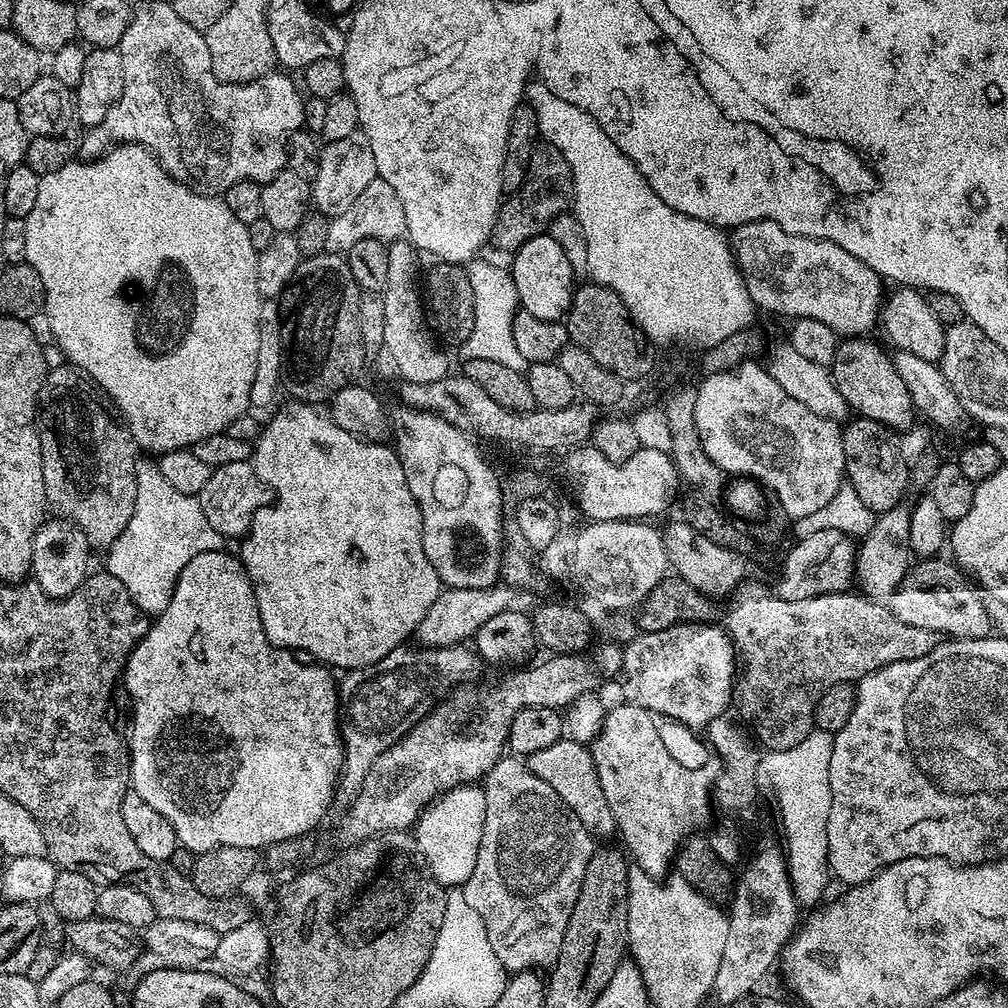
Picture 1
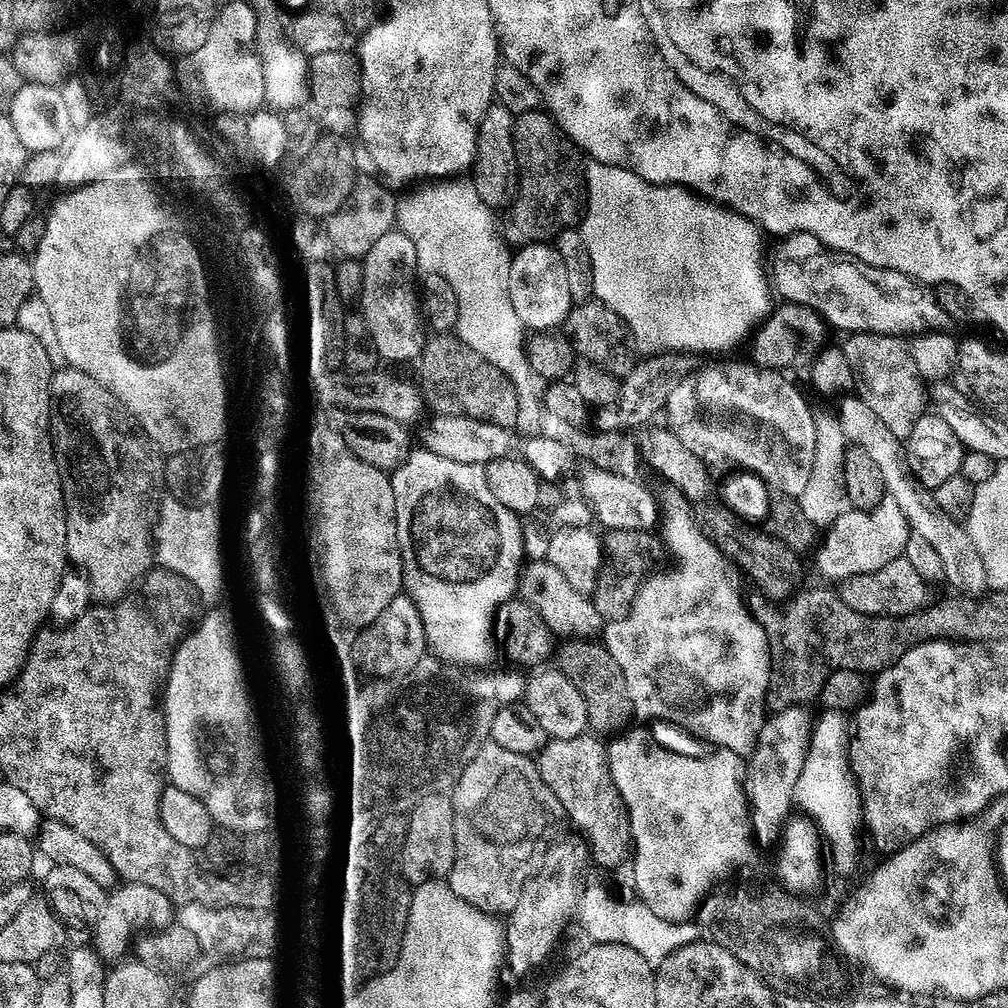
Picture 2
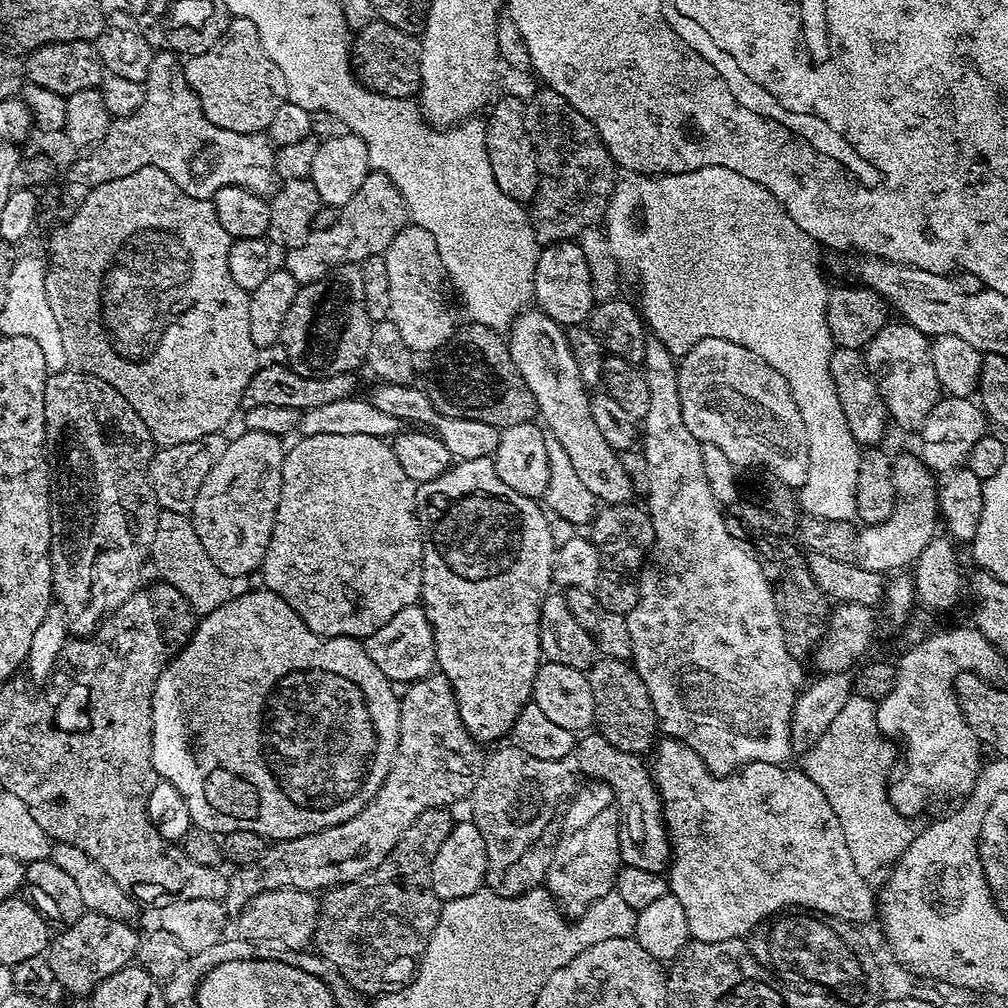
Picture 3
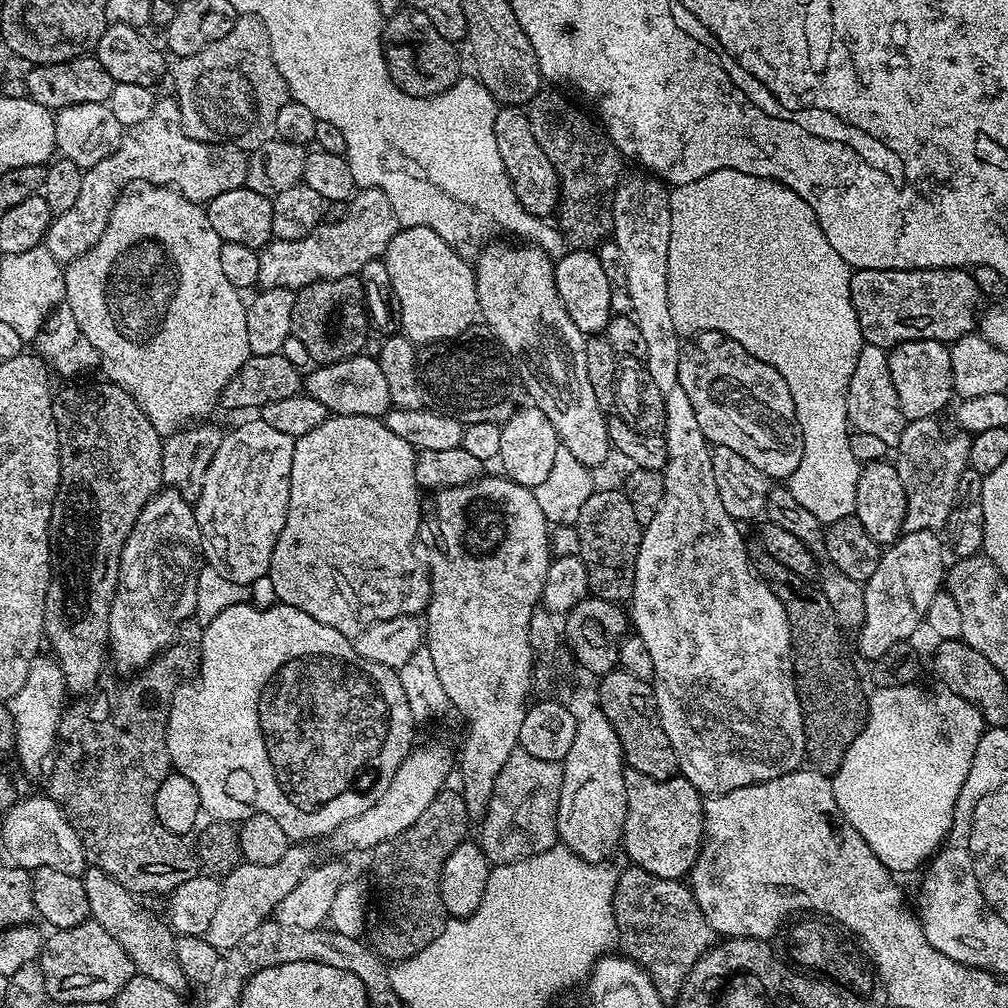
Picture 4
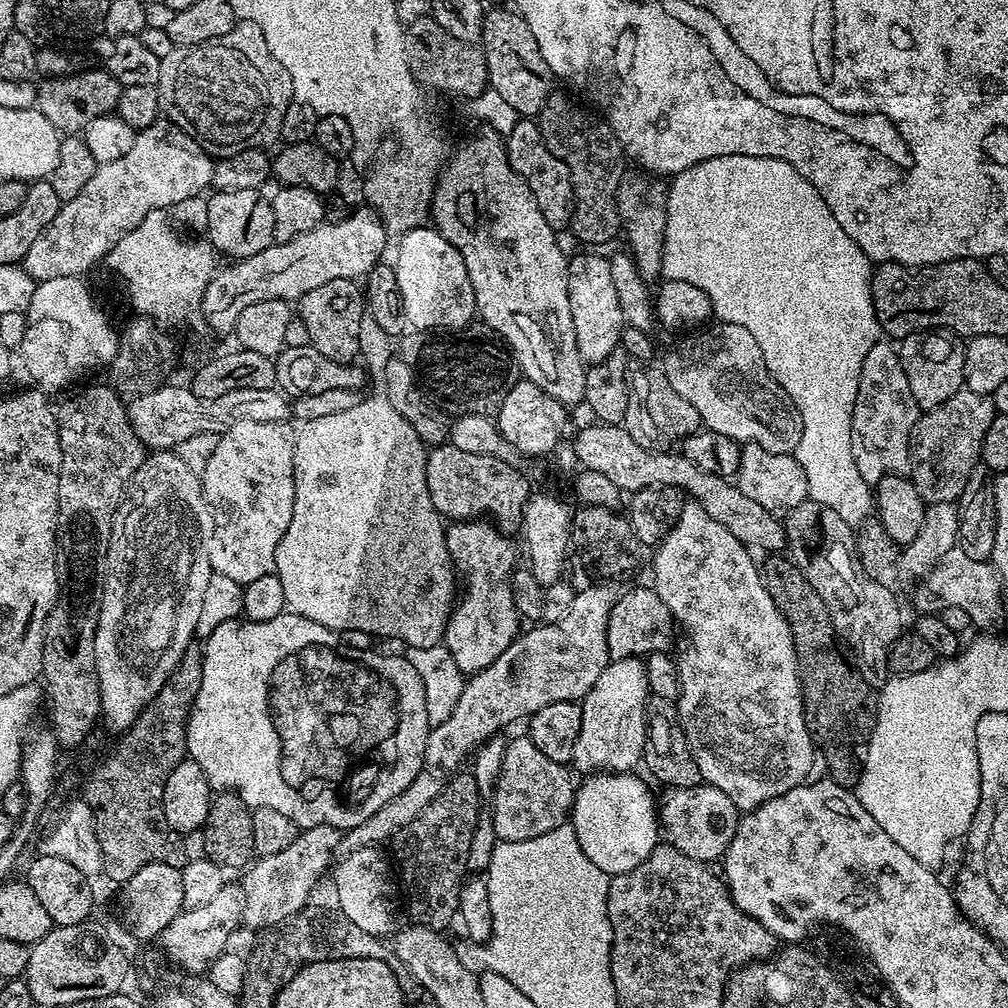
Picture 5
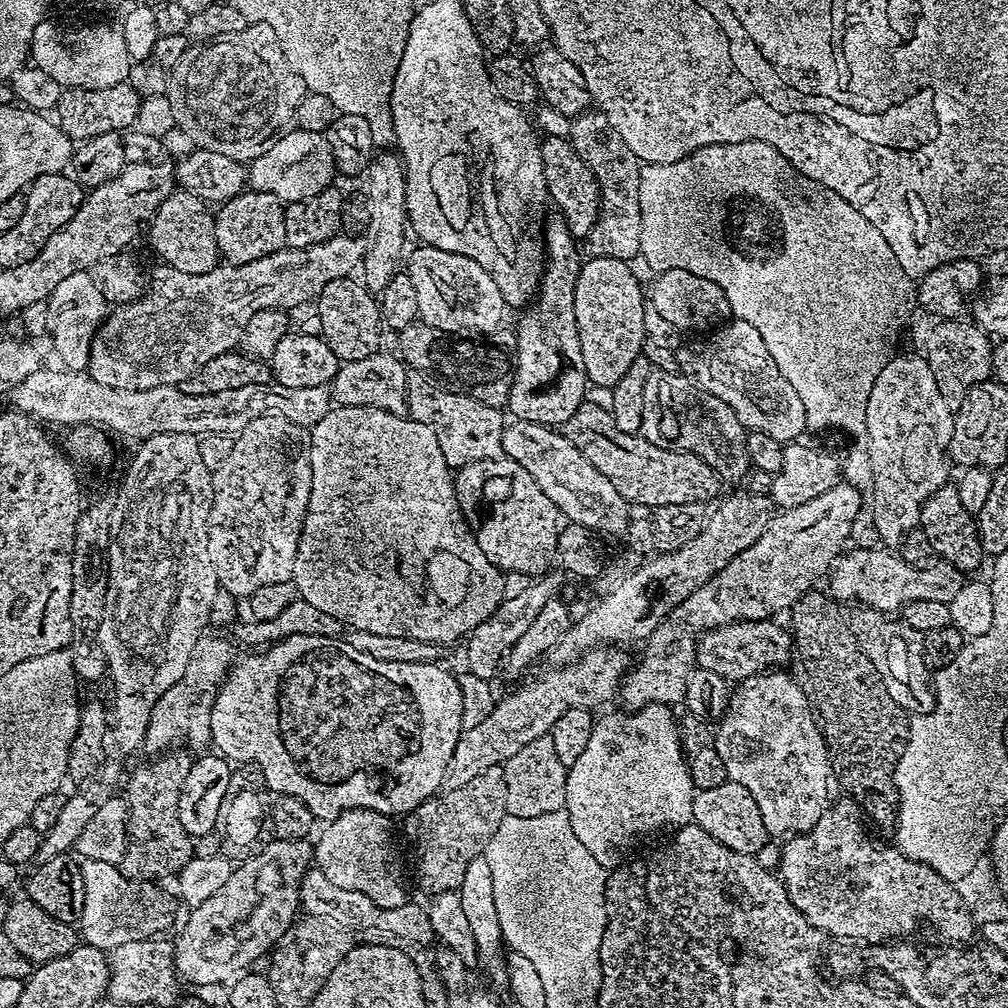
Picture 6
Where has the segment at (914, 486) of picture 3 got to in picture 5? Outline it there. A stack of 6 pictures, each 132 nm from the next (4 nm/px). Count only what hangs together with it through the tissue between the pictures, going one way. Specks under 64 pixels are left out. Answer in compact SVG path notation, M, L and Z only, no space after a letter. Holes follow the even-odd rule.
M968 386L961 388L953 396L946 398L946 402L942 402L942 406L927 409L912 427L912 437L908 440L906 476L917 487L918 494L921 495L926 505L938 502L950 504L959 501L960 496L966 490L966 482L977 471L976 463L978 465L981 463L980 451L984 445L984 439L992 423L997 420L998 413L991 395L983 396L980 392L983 391L973 390Z

